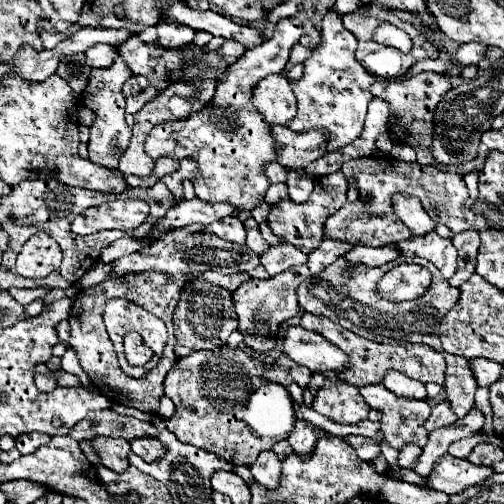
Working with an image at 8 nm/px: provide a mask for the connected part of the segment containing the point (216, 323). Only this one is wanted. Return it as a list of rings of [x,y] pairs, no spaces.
[[[192,280],[180,290],[180,300],[174,314],[176,326],[176,356],[190,356],[196,350],[214,350],[224,346],[228,336],[236,330],[236,312],[232,312],[232,294],[226,288],[216,288],[206,280]]]

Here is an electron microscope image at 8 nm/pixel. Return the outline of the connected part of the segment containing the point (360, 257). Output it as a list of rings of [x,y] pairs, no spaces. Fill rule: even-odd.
[[[388,244],[388,246],[380,246],[380,248],[368,248],[368,246],[354,246],[346,258],[352,262],[362,262],[366,266],[382,266],[386,262],[398,260],[402,256],[400,248],[396,248],[396,244]]]

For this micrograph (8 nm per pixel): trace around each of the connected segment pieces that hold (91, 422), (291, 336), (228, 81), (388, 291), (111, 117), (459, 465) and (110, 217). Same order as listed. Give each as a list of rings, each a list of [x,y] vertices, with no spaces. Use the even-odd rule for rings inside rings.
[[[108,408],[108,410],[88,412],[88,416],[84,420],[80,420],[68,432],[68,436],[78,440],[78,442],[94,438],[96,434],[132,440],[132,438],[142,438],[142,436],[156,436],[158,430],[150,422],[142,422],[138,418],[122,416],[122,414],[114,412],[112,408]]]
[[[290,326],[286,330],[284,354],[296,364],[310,368],[312,372],[326,372],[326,370],[340,372],[348,368],[348,358],[338,346],[334,346],[320,334],[304,330],[300,326]]]
[[[290,16],[280,20],[270,40],[246,50],[246,54],[238,58],[232,68],[228,68],[224,80],[218,82],[212,102],[204,110],[184,120],[154,126],[144,144],[146,154],[154,160],[160,156],[170,156],[176,160],[184,160],[188,156],[194,158],[200,166],[200,178],[194,180],[194,188],[196,196],[204,202],[232,204],[236,210],[234,214],[260,206],[264,202],[264,192],[270,186],[268,178],[262,174],[262,164],[274,160],[278,144],[268,132],[268,122],[262,120],[262,116],[250,104],[250,92],[264,76],[284,70],[290,48],[302,34],[304,28],[300,18]]]
[[[400,264],[382,276],[376,294],[392,302],[402,302],[422,296],[428,286],[430,286],[430,272],[424,266]]]
[[[118,54],[112,68],[100,68],[90,72],[88,88],[82,94],[84,106],[92,108],[96,112],[96,120],[90,126],[90,142],[88,142],[88,154],[94,164],[106,166],[106,168],[116,168],[120,162],[122,152],[128,148],[132,130],[128,128],[125,120],[126,97],[122,94],[122,84],[132,76],[130,68],[124,64],[122,56]]]
[[[446,454],[434,464],[432,474],[428,476],[426,482],[428,482],[428,488],[432,490],[440,490],[446,494],[458,494],[466,490],[468,486],[480,484],[492,474],[496,472],[490,466],[472,464],[468,460],[460,460],[460,458]]]
[[[110,200],[100,206],[86,208],[72,222],[72,232],[76,234],[94,234],[104,228],[130,230],[140,226],[150,208],[144,200]]]

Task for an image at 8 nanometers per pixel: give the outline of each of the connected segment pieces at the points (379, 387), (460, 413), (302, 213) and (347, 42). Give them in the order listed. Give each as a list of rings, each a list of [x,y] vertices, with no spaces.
[[[368,384],[368,386],[362,386],[360,388],[360,394],[370,404],[370,408],[376,408],[376,410],[382,412],[382,426],[380,426],[380,430],[384,432],[384,438],[386,438],[386,442],[392,448],[402,448],[408,442],[414,442],[418,446],[424,446],[426,444],[428,430],[424,428],[424,422],[430,416],[430,410],[432,410],[426,400],[414,400],[414,398],[408,400],[408,398],[396,396],[384,384]]]
[[[442,352],[446,358],[446,394],[452,404],[452,410],[458,418],[464,418],[474,408],[474,394],[478,390],[476,378],[470,372],[470,360],[464,356],[452,356]]]
[[[342,172],[318,176],[314,180],[314,192],[308,198],[308,202],[294,204],[292,200],[280,200],[278,204],[272,206],[272,210],[268,214],[268,226],[272,228],[272,232],[276,236],[284,238],[286,244],[300,248],[304,254],[310,254],[314,248],[320,246],[320,242],[324,238],[322,228],[324,228],[326,218],[332,216],[338,208],[342,208],[346,204],[346,190],[348,190],[348,182]]]
[[[328,10],[322,20],[322,42],[314,48],[312,56],[304,62],[304,74],[298,80],[290,80],[290,88],[298,100],[298,112],[290,120],[288,128],[294,132],[306,132],[312,128],[324,128],[328,132],[328,152],[342,150],[360,138],[366,118],[366,106],[372,98],[370,86],[376,78],[360,66],[354,56],[356,38],[342,24],[342,18]]]

